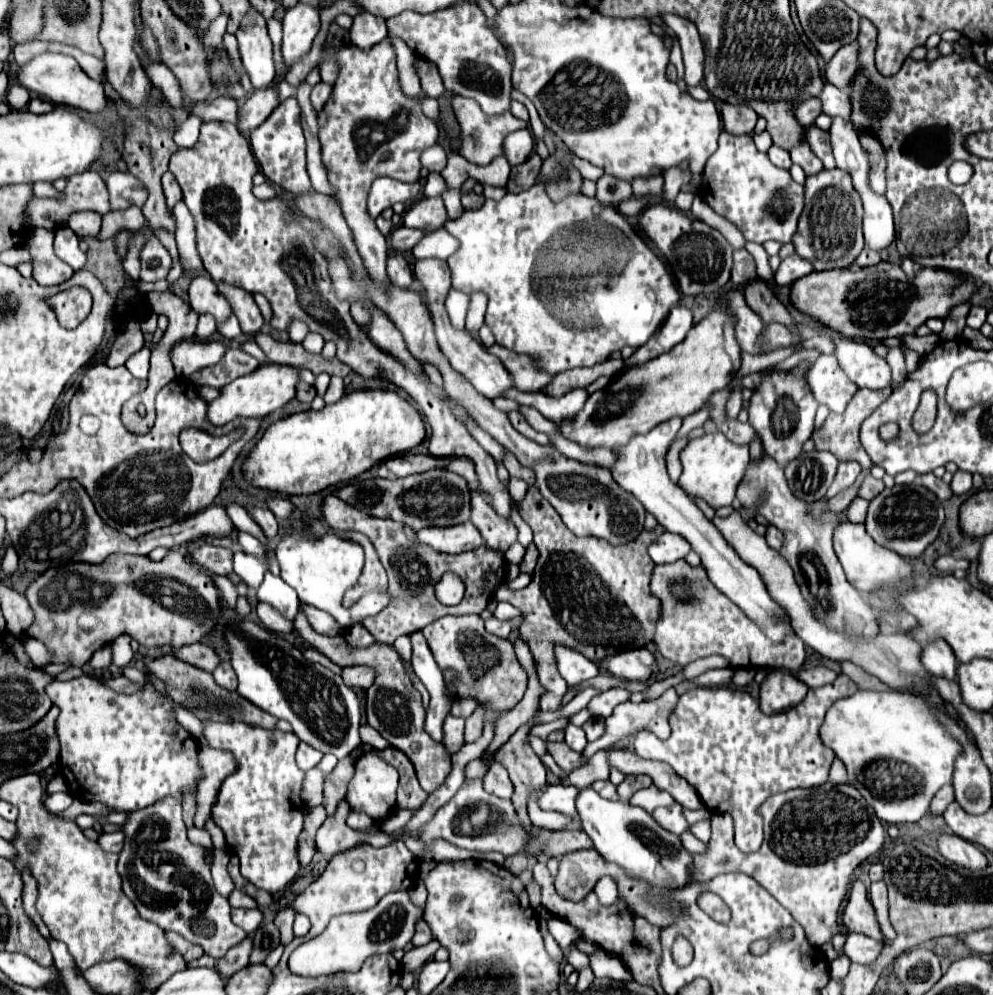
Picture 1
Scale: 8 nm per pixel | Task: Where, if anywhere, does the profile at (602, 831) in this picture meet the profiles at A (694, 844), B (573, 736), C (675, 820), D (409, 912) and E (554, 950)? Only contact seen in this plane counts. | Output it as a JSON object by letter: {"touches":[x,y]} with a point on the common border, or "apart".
{"A":{"touches":[683,845]},"B":"apart","C":{"touches":[661,826]},"D":"apart","E":"apart"}

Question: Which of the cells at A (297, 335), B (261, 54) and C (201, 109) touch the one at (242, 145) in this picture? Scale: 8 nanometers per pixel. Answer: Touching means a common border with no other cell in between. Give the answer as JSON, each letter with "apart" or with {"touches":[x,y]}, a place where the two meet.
{"A":{"touches":[299,321]},"B":"apart","C":{"touches":[220,120]}}

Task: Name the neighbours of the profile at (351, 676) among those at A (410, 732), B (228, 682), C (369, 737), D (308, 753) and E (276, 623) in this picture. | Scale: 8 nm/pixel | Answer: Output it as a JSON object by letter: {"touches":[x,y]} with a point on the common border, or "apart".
{"A":{"touches":[365,665]},"B":"apart","C":"apart","D":"apart","E":"apart"}

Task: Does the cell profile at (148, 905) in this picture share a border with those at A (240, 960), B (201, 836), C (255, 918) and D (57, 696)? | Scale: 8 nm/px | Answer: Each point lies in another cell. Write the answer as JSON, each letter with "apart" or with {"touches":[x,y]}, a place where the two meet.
{"A":{"touches":[232,947]},"B":{"touches":[192,841]},"C":{"touches":[237,925]},"D":{"touches":[155,803]}}

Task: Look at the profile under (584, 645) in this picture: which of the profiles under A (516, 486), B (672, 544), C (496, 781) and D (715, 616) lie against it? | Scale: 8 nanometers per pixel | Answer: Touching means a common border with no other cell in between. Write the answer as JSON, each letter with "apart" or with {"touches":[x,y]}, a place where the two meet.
{"A":{"touches":[524,496]},"B":{"touches":[649,546]},"C":"apart","D":{"touches":[660,605]}}

